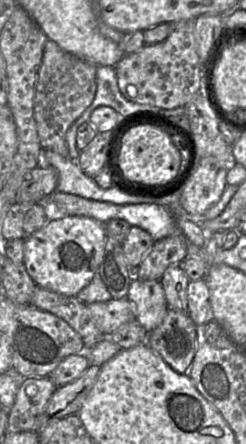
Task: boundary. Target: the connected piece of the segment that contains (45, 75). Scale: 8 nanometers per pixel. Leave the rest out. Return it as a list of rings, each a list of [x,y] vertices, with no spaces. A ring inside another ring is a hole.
[[[47,40],[34,96],[34,118],[42,149],[54,151],[63,157],[70,157],[65,140],[66,132],[95,98],[96,69],[96,65],[64,51],[54,41]]]

